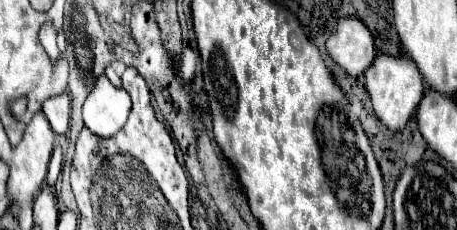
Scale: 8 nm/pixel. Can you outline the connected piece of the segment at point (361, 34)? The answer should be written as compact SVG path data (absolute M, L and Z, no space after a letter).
M347 17L337 23L327 39L327 53L349 77L357 77L371 67L375 59L375 41L357 17Z

